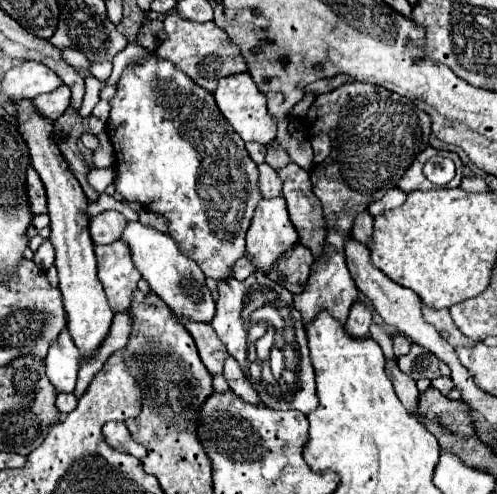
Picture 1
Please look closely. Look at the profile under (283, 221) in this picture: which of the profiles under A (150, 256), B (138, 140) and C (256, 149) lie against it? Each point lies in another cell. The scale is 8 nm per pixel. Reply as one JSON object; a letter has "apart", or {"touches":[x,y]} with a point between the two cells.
{"A":"apart","B":{"touches":[249,225]},"C":"apart"}

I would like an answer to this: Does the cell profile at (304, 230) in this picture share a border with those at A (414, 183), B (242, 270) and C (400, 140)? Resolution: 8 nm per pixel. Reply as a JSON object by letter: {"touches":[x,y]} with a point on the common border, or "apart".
{"A":"apart","B":"apart","C":{"touches":[322,213]}}

